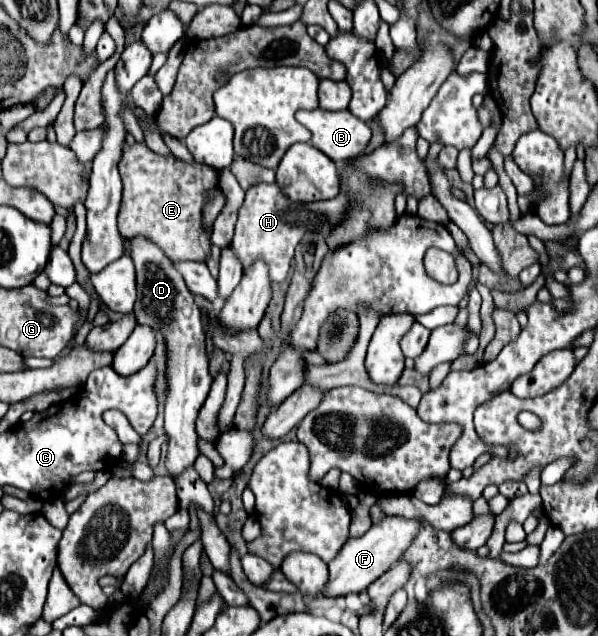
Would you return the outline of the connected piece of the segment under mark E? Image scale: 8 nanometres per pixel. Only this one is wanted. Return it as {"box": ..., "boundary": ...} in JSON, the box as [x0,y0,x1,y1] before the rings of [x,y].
{"box":[119,144,217,262],"boundary":[[[133,144],[123,148],[123,158],[119,162],[119,174],[123,180],[123,206],[119,210],[119,232],[125,240],[135,236],[151,238],[173,262],[181,260],[205,260],[209,256],[209,234],[201,226],[201,208],[209,190],[217,186],[217,170],[203,164],[185,164],[175,156],[159,156],[145,144]]]}

